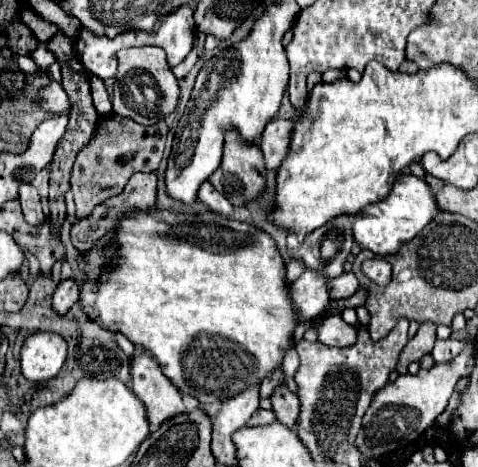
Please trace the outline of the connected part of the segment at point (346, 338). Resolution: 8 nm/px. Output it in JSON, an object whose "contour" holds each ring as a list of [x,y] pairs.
{"contour":[[[339,315],[323,319],[319,327],[319,341],[325,345],[335,345],[335,347],[349,347],[355,345],[357,341],[357,327],[345,323]]]}

